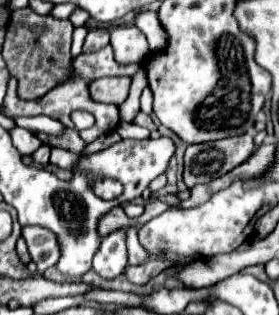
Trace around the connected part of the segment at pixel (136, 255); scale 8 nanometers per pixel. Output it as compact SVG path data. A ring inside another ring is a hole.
M127 228L127 250L129 250L129 264L141 264L141 262L145 262L145 258L149 256L147 252L145 252L145 248L141 246L141 242L139 242L139 238L137 238L137 230L135 228Z

